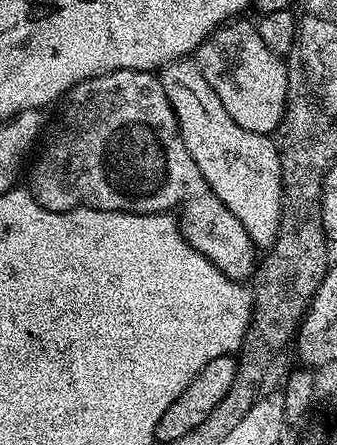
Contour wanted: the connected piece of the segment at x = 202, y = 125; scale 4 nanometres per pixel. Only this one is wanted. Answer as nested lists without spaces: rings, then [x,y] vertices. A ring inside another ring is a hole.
[[[185,58],[174,60],[159,69],[158,75],[162,82],[162,90],[170,98],[176,121],[180,127],[180,137],[184,149],[194,158],[198,170],[204,176],[214,195],[231,210],[234,218],[238,218],[243,235],[248,236],[263,250],[271,250],[276,245],[280,234],[280,217],[282,215],[282,193],[284,182],[280,178],[280,152],[276,148],[275,139],[271,135],[263,136],[250,130],[242,130],[230,114],[226,114],[226,106],[222,106],[222,98],[214,94],[210,82],[202,78],[202,70],[196,65],[195,59]]]

